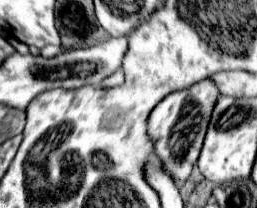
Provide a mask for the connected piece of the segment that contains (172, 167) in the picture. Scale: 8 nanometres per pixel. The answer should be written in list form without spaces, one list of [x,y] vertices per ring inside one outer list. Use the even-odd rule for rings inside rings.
[[[203,80],[203,82],[193,84],[191,88],[169,94],[163,100],[163,106],[155,106],[149,116],[147,134],[151,136],[155,156],[161,160],[163,168],[177,182],[177,186],[185,184],[185,180],[189,178],[189,174],[199,158],[199,150],[201,150],[203,138],[205,138],[207,124],[209,124],[211,110],[215,106],[217,96],[219,96],[219,90],[215,88],[215,84],[211,80]],[[183,118],[191,118],[191,120],[187,120],[187,124],[181,124]]]

